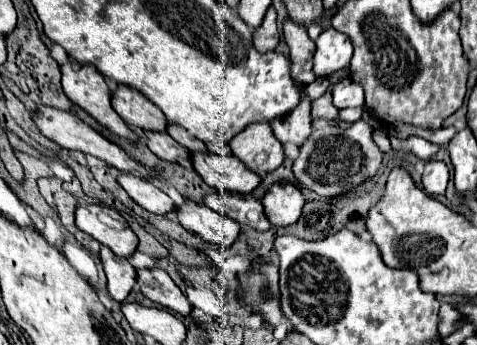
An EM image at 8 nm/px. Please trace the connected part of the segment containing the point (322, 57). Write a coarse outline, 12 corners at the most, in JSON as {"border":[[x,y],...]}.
{"border":[[326,28],[316,40],[314,74],[330,76],[350,64],[352,42]]}

